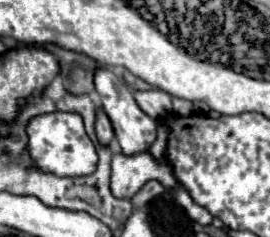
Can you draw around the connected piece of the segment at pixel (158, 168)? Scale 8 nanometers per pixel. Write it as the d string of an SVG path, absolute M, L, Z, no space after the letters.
M149 151L137 155L113 155L111 161L111 191L115 197L131 199L147 181L159 181L165 189L175 187L173 171L169 169L167 159L155 159Z

